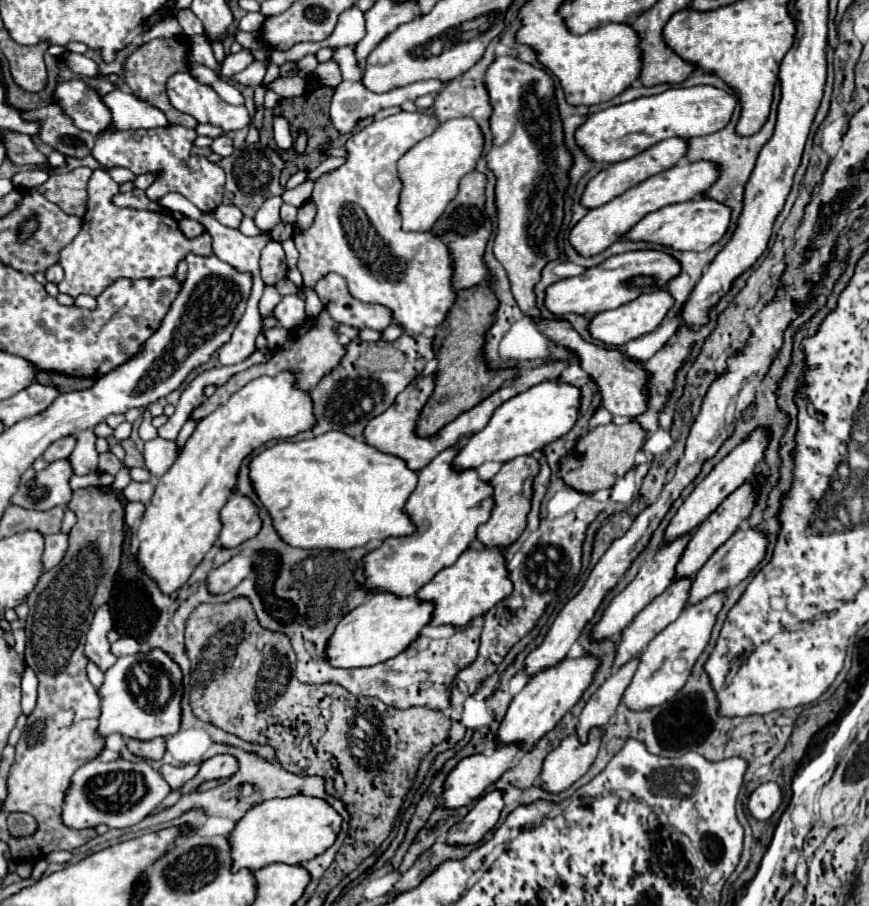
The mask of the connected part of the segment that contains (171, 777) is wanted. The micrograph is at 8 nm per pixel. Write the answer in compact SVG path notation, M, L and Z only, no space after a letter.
M163 764L161 774L169 782L169 786L175 790L175 788L181 788L189 778L193 778L193 774L197 774L199 768L201 768L201 764L187 764L187 766Z

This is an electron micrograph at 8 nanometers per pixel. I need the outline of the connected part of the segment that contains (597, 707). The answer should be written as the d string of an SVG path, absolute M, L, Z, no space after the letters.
M631 658L625 666L615 670L601 686L599 690L589 698L585 704L581 716L579 716L579 726L577 726L577 736L581 742L587 740L587 732L593 726L605 726L609 718L615 714L621 694L629 686L633 678L633 670L637 670L637 658Z

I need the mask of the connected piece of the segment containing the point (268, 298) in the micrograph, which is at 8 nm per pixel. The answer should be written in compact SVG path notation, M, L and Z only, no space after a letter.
M265 286L265 292L263 292L263 298L259 300L259 314L261 314L261 320L273 316L273 308L277 306L277 302L281 300L281 296L277 294L275 286Z

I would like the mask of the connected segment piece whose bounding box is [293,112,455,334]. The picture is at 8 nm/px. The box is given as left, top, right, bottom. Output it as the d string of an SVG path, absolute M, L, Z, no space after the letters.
M399 112L353 134L345 144L349 150L347 162L315 182L317 216L313 226L307 232L293 228L299 250L297 268L305 286L313 288L327 272L337 272L347 280L349 292L357 300L391 308L395 320L411 334L437 328L455 298L449 282L453 278L449 246L433 232L401 230L401 212L397 210L401 194L397 160L433 134L437 126L439 122L431 114Z

